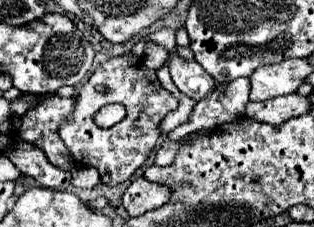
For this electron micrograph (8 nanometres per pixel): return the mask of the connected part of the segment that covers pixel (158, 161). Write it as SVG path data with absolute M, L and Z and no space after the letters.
M165 140L163 146L156 151L155 165L161 167L171 165L173 158L175 158L175 152L177 152L177 148L179 148L179 144L181 144L181 140L179 140L179 142L169 142L169 140Z

